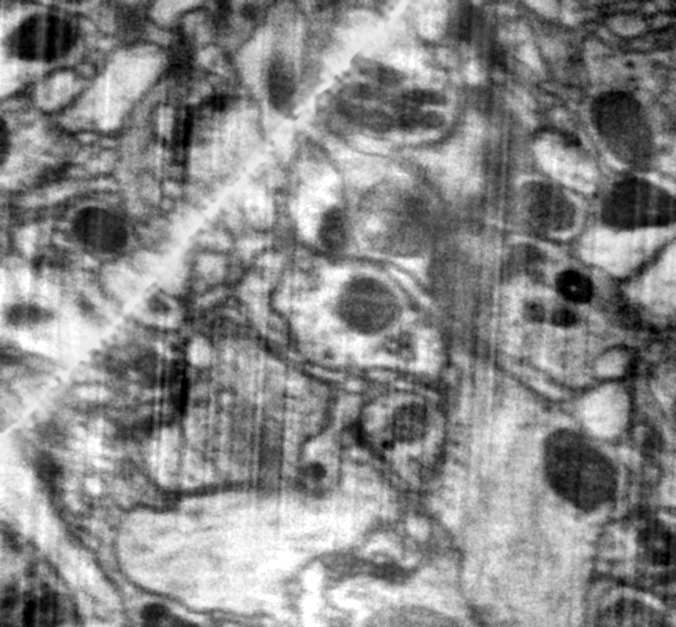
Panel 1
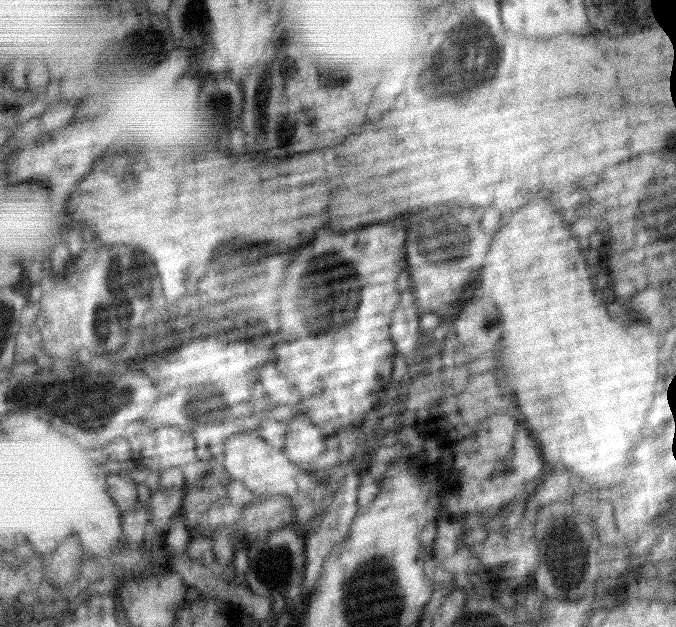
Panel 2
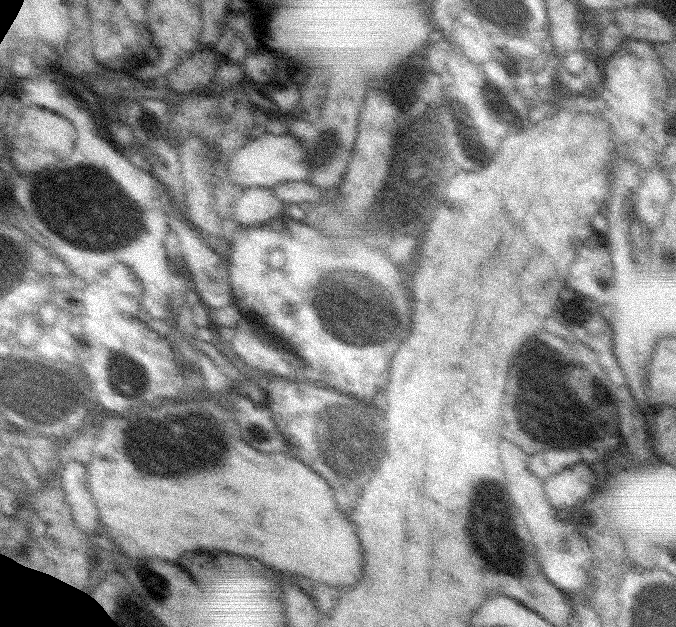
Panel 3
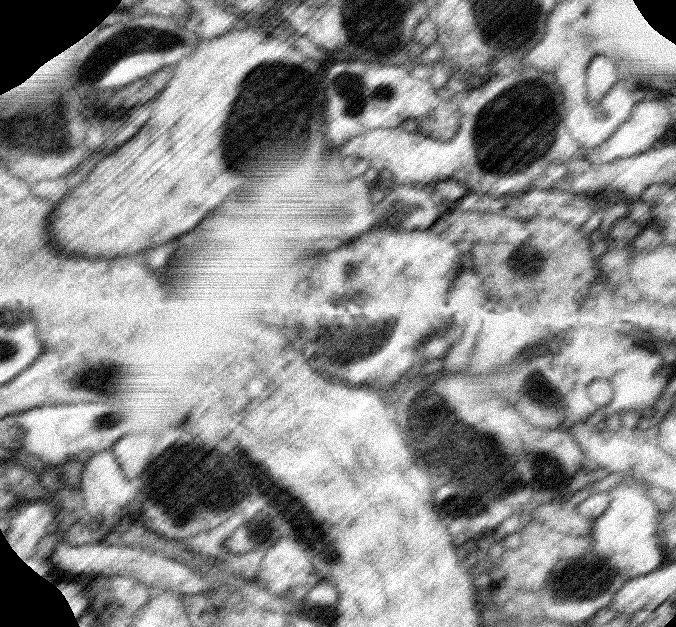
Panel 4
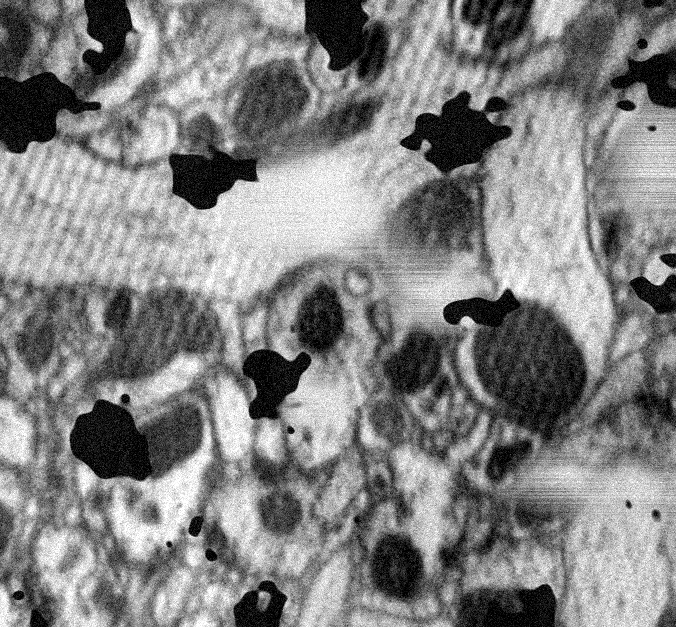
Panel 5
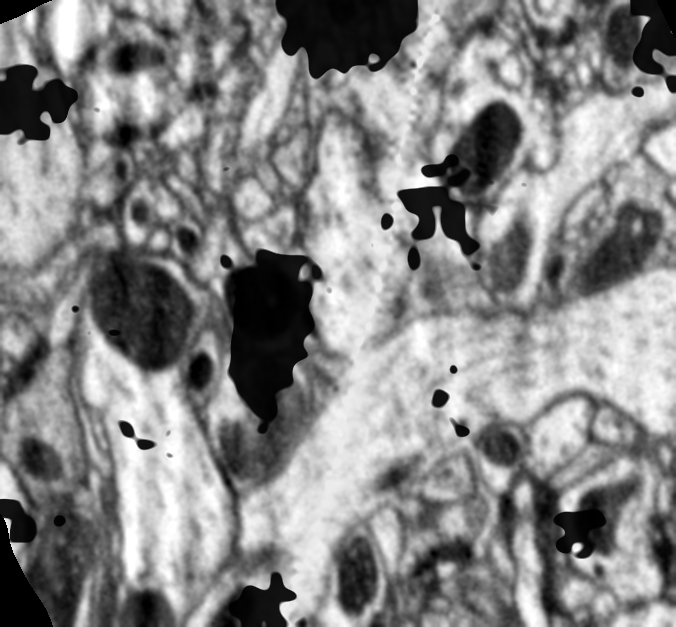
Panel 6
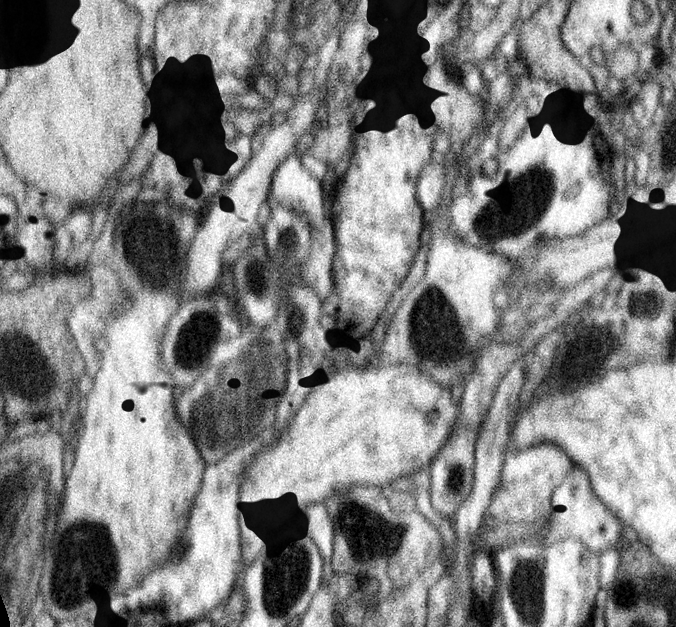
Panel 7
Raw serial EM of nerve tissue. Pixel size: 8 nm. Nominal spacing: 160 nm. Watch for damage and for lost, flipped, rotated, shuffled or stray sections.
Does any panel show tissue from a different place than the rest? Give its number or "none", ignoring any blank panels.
none

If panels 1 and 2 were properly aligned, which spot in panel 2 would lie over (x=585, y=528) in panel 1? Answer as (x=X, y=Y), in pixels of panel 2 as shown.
(x=527, y=48)

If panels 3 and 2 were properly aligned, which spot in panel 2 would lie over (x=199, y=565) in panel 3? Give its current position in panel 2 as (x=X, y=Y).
(x=625, y=308)

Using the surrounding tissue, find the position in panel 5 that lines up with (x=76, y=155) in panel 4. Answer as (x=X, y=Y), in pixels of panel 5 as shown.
(x=603, y=177)

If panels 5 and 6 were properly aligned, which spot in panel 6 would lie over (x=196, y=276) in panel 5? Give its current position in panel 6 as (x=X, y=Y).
(x=487, y=313)

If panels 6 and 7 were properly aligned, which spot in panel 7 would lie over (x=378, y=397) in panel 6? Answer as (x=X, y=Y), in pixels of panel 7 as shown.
(x=352, y=414)

